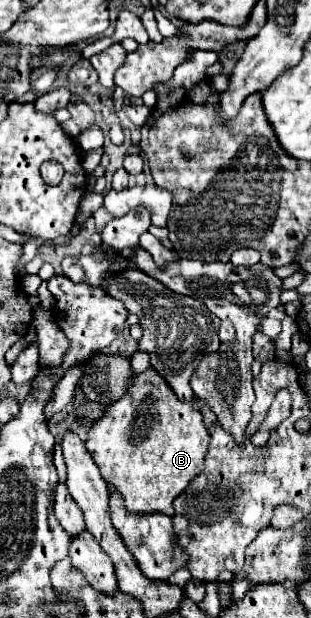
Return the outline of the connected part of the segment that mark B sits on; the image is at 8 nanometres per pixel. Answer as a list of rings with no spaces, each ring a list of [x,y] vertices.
[[[148,368],[146,372],[132,378],[128,394],[124,394],[118,402],[110,404],[106,414],[94,422],[88,432],[86,448],[92,454],[96,466],[100,468],[102,478],[124,496],[128,512],[164,512],[172,517],[172,500],[204,470],[208,442],[210,434],[204,426],[204,416],[196,406],[196,398],[192,398],[190,402],[178,400],[174,390],[170,390],[170,384],[158,372],[154,372],[154,368]]]

